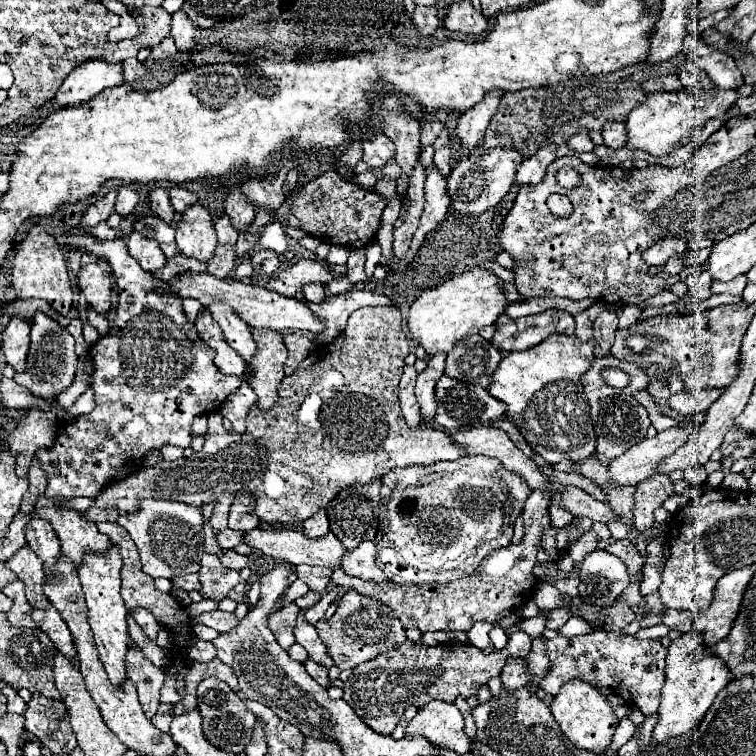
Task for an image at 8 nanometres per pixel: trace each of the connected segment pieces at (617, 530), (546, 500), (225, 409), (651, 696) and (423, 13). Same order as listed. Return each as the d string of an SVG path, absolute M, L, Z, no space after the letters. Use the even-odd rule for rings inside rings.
M609 521L609 523L607 523L607 527L609 527L609 531L611 531L611 537L613 537L613 539L625 539L625 537L627 537L627 533L637 531L635 527L623 525L623 523L619 523L619 521Z
M549 485L543 489L531 491L529 499L525 501L525 537L519 545L507 545L503 549L493 551L481 565L475 569L473 575L445 583L445 585L397 585L397 583L369 583L353 579L351 589L359 591L361 595L375 597L389 605L393 613L399 617L405 629L417 627L419 631L469 631L477 621L495 623L495 617L505 609L517 609L535 593L535 577L531 573L533 565L537 563L537 549L541 529L549 527L549 503L551 503L551 489Z
M245 381L239 391L235 391L233 395L229 395L225 399L225 405L221 405L219 413L231 421L233 425L233 431L241 433L245 431L245 417L247 417L247 411L249 411L249 405L257 403L257 395L253 393L253 389L249 387L249 383Z
M597 629L577 637L555 637L547 643L549 673L541 681L541 689L549 695L557 695L559 687L571 679L583 679L597 687L609 687L629 693L629 703L641 713L651 715L659 709L659 693L665 683L665 657L667 649L657 641L639 641L625 633ZM617 681L617 683L615 683Z
M417 7L413 13L413 25L417 27L417 35L421 39L433 37L437 27L439 27L437 9L435 7Z

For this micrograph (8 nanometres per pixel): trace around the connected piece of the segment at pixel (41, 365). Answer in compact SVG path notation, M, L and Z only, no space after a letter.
M37 311L31 321L31 349L27 357L27 369L23 373L15 373L15 381L25 385L37 397L57 397L63 389L71 385L77 371L77 355L75 355L75 341L65 327L57 321L47 317L45 313Z

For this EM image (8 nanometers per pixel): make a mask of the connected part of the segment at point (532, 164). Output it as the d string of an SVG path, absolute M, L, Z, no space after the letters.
M545 145L541 147L533 157L527 157L519 169L517 169L517 183L527 183L527 185L537 185L543 181L547 167L551 165L553 159L557 159L555 155L555 145Z

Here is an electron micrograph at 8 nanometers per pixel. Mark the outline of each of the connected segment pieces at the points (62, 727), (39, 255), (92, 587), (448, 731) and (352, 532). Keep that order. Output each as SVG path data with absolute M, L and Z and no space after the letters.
M33 693L23 717L25 729L33 733L53 755L69 755L77 747L75 733L69 725L69 713L63 701L45 699L43 695Z
M41 227L29 229L27 237L19 243L19 249L11 267L11 277L13 277L13 289L19 299L39 297L39 299L45 299L57 313L61 315L69 313L71 303L73 303L73 289L69 283L65 257L55 237L43 231Z
M113 545L107 549L107 553L87 553L81 561L79 571L79 583L85 593L87 601L87 621L93 631L95 647L99 649L99 659L105 665L105 671L111 679L111 683L121 685L125 679L125 653L127 653L127 639L129 639L129 629L127 629L127 607L121 599L121 555L117 553L117 547Z
M431 701L413 717L407 725L409 737L427 737L433 745L447 747L457 751L459 755L469 753L473 741L465 737L463 731L463 715L455 703Z
M371 481L369 485L351 485L349 489L341 489L341 493L337 493L337 497L325 507L331 531L347 549L353 549L361 541L373 541L375 539L375 535L377 535L375 511L379 507L379 489L381 489L379 481Z

